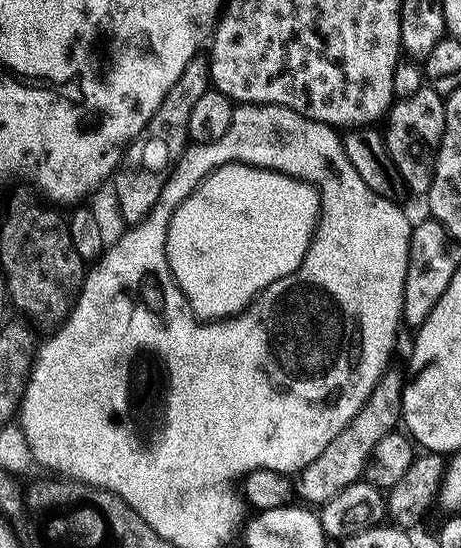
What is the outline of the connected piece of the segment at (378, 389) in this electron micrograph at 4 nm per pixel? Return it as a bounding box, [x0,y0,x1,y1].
[299,371,403,503]

